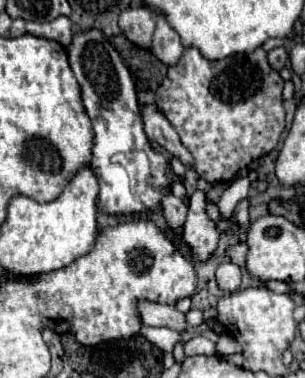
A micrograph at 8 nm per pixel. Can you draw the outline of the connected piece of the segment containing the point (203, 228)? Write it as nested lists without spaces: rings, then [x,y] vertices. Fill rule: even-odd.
[[[195,191],[189,197],[189,211],[183,223],[183,241],[193,249],[197,261],[205,261],[215,249],[219,241],[219,231],[215,223],[211,223],[209,215],[205,213],[205,195]]]

